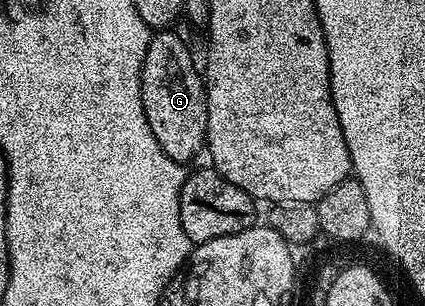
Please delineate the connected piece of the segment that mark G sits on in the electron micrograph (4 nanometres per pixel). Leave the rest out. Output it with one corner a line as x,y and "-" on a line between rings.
158,31
151,36
142,64
142,106
164,155
190,163
206,144
206,87
189,47
180,34
170,32
174,31

